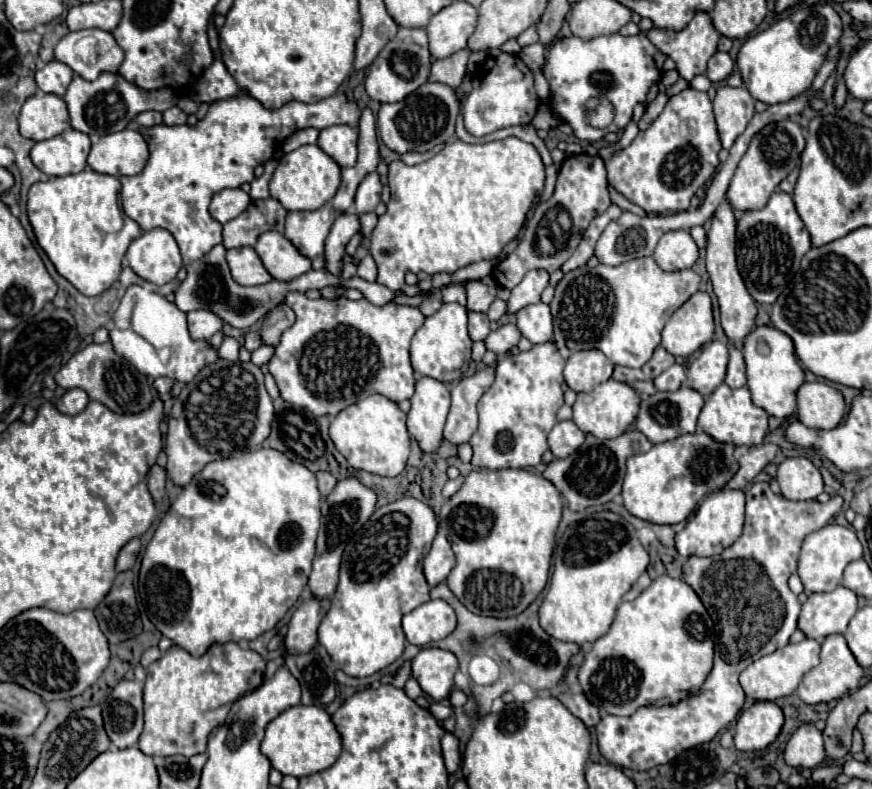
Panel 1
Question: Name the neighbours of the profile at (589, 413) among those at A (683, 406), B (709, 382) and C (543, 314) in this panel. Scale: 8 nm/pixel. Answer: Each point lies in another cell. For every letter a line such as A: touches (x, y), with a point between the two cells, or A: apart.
A: touches (638, 410)
B: apart
C: apart

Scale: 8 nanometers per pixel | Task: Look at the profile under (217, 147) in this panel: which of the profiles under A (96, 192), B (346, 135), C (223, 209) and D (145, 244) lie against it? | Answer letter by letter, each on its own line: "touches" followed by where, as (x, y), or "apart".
A: touches (123, 208)
B: touches (339, 123)
C: touches (210, 202)
D: touches (173, 237)

